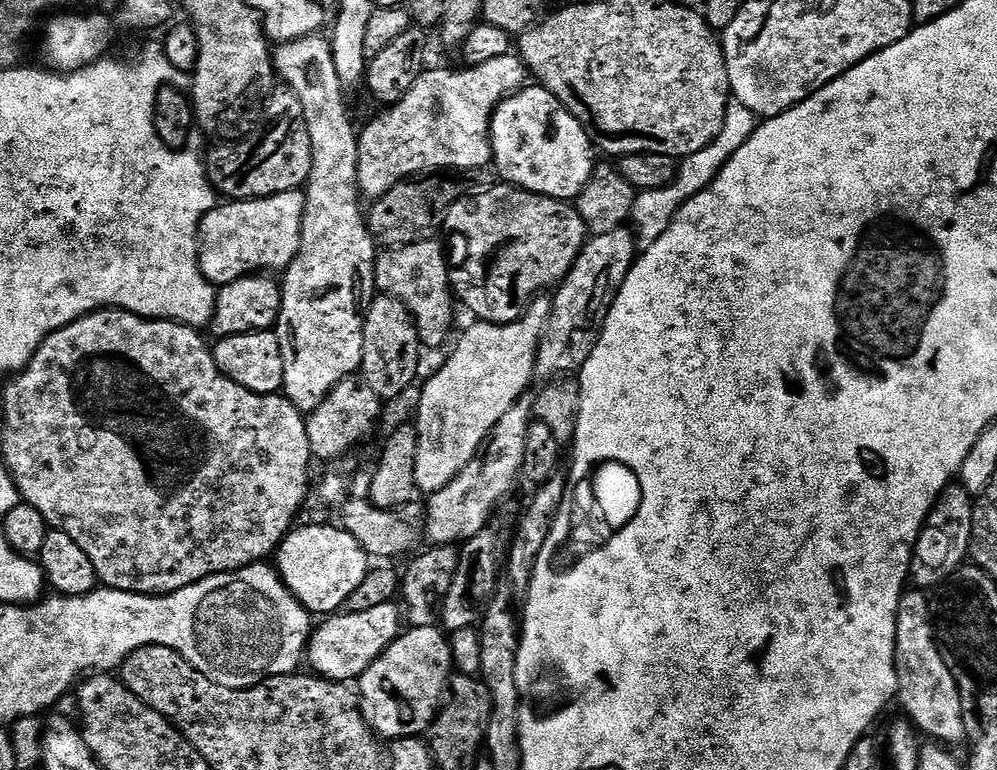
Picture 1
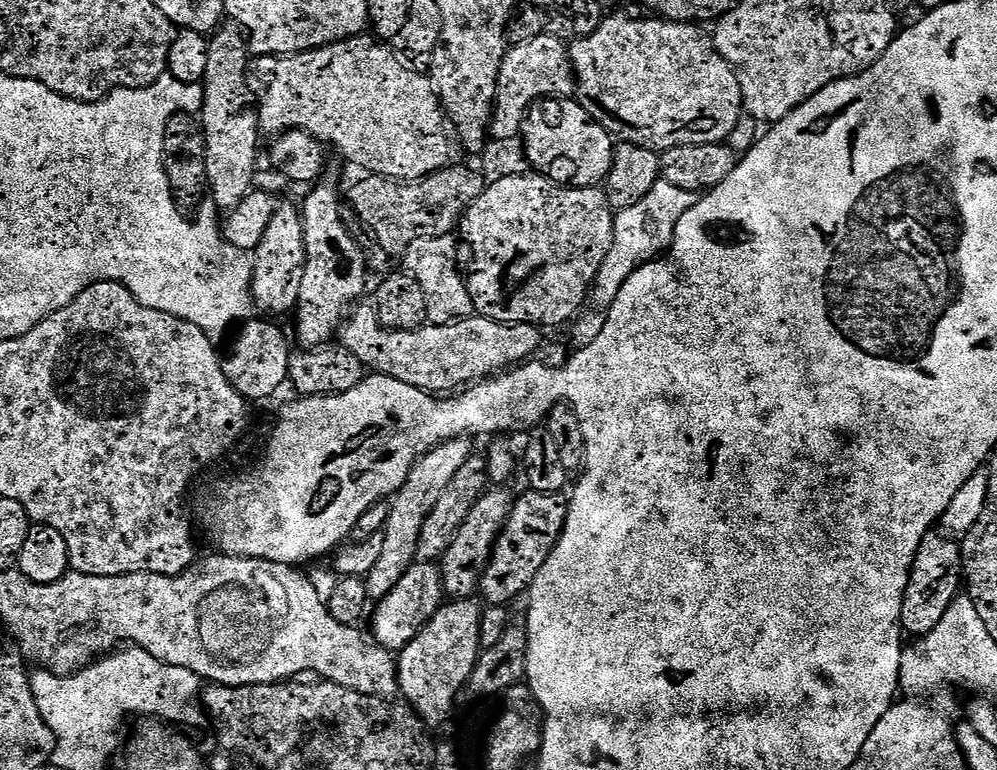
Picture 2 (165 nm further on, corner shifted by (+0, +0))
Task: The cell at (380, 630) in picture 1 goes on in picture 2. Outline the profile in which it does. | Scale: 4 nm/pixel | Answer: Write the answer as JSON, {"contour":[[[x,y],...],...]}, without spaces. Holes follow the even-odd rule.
{"contour":[[[414,562],[408,567],[406,575],[398,578],[398,584],[381,600],[375,601],[370,612],[373,632],[371,635],[383,648],[398,654],[422,631],[426,622],[434,618],[434,614],[445,600],[439,567],[432,562]]]}

